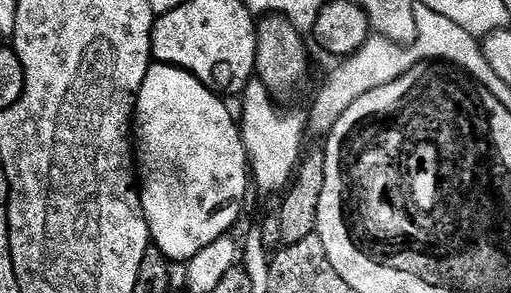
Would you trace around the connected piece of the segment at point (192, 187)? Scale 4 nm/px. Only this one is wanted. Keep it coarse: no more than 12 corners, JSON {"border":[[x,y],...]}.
{"border":[[151,63],[132,136],[153,247],[190,261],[242,216],[239,121]]}

